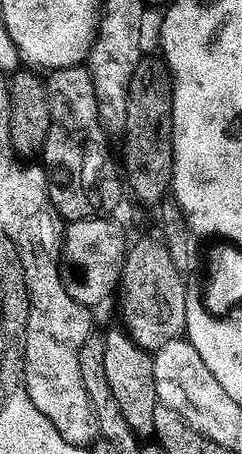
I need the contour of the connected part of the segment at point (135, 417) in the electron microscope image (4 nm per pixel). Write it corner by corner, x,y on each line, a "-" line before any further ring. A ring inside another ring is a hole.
120,327
117,328
111,329
103,336
105,345
103,374
107,374
107,386
111,386
111,394
115,394
115,403
127,421
127,426
131,426
133,435
138,438
149,438
153,436
155,406
159,402
155,394
153,357
146,349
140,348
134,340
130,340

